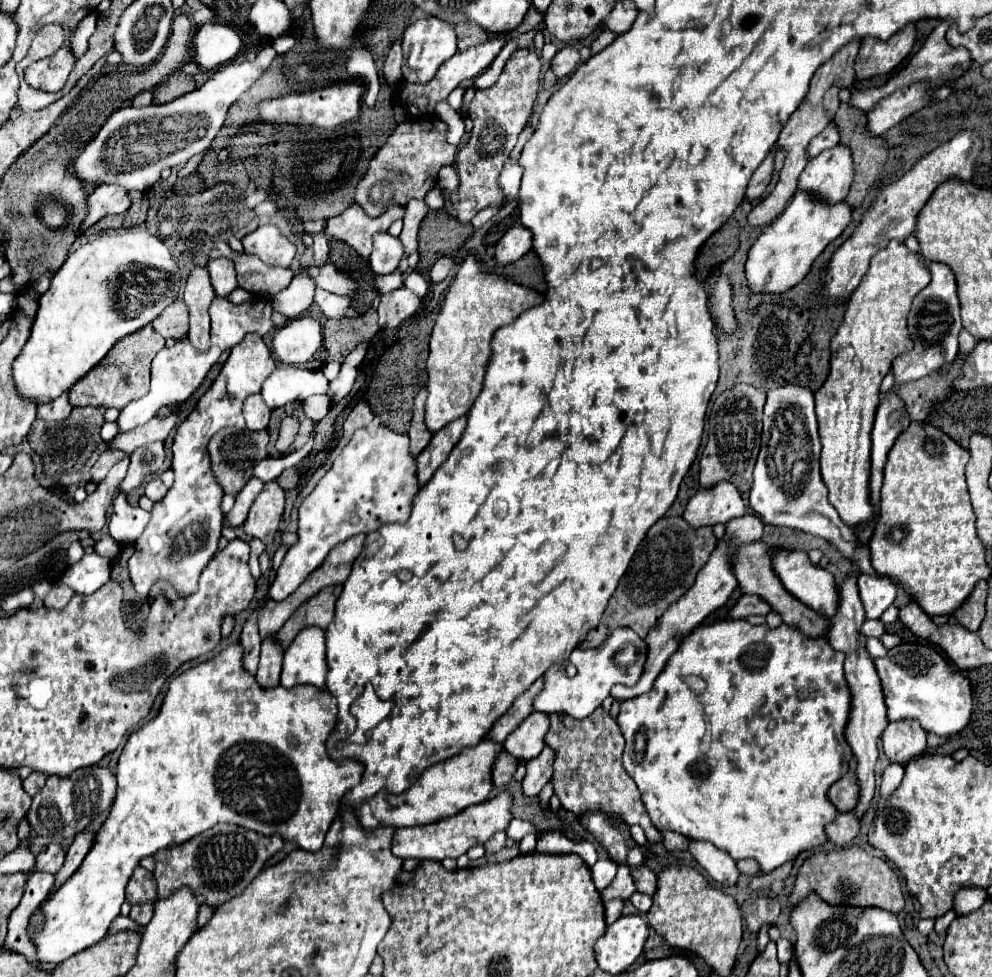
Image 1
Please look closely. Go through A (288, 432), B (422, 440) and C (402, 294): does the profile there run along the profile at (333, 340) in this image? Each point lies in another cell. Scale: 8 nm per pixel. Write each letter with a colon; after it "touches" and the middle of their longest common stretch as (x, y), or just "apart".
A: apart
B: apart
C: touches (377, 319)

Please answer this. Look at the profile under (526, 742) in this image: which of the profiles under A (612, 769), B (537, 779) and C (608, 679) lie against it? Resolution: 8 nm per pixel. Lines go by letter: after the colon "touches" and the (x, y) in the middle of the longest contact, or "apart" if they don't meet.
A: touches (548, 730)
B: touches (537, 754)
C: touches (541, 711)

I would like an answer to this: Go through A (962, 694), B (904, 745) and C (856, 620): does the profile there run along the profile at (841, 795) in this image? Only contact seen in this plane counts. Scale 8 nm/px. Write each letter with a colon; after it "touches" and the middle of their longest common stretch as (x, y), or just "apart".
A: apart
B: apart
C: touches (859, 790)

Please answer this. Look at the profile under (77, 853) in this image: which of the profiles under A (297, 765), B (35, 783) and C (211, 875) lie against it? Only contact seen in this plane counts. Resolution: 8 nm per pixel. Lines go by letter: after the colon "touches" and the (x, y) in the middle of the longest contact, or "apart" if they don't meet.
A: touches (76, 869)
B: apart
C: apart

